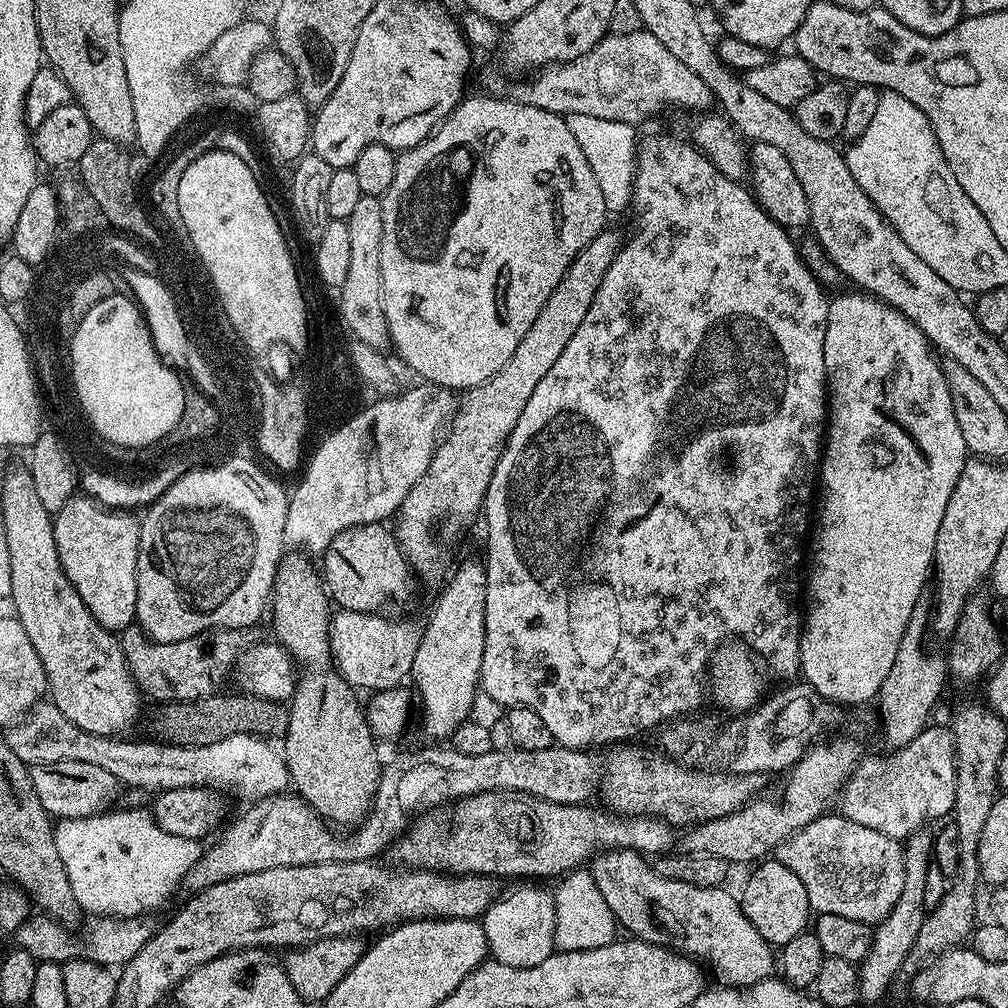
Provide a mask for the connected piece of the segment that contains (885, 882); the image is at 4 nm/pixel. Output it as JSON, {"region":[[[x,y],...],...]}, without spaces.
{"region":[[[839,814],[819,816],[802,830],[787,836],[777,846],[774,858],[782,862],[786,870],[794,870],[794,874],[798,874],[802,886],[806,886],[808,907],[816,914],[842,914],[842,918],[858,918],[858,922],[875,926],[886,919],[890,910],[894,910],[894,902],[902,898],[904,849],[901,841],[886,838],[886,834],[870,830],[870,826],[858,826],[858,822],[850,822]]]}

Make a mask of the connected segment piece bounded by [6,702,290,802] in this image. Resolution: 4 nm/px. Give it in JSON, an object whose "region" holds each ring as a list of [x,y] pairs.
{"region":[[[41,702],[24,717],[22,722],[11,725],[7,729],[8,744],[18,754],[18,758],[26,765],[53,764],[54,762],[90,762],[90,766],[102,766],[121,785],[130,784],[134,788],[190,788],[193,786],[211,786],[216,790],[233,788],[240,796],[245,796],[248,802],[264,800],[268,796],[279,796],[289,787],[288,767],[283,755],[271,748],[267,739],[251,736],[251,734],[234,734],[230,738],[222,738],[222,742],[214,742],[210,746],[194,746],[184,748],[180,744],[138,744],[132,738],[113,738],[98,736],[74,726],[62,710],[51,702]]]}

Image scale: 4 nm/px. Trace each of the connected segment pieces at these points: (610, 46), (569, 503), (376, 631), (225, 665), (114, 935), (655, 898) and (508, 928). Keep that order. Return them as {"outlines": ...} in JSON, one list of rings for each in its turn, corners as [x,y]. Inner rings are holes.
{"outlines":[[[[645,30],[638,32],[616,32],[604,36],[582,58],[571,64],[549,64],[533,71],[527,78],[516,78],[506,92],[507,99],[517,100],[526,106],[538,106],[542,110],[559,112],[567,118],[570,114],[590,114],[590,118],[606,118],[614,122],[626,122],[633,126],[640,126],[643,120],[659,114],[663,108],[685,108],[691,114],[700,114],[711,109],[714,99],[711,90],[706,86],[698,74],[690,70],[683,62],[678,62],[670,50],[666,50],[662,42],[654,38],[654,34]]],[[[648,136],[648,137],[646,137],[646,138],[645,138],[645,140],[644,140],[644,137],[643,137],[643,139],[641,139],[641,140],[640,140],[640,141],[639,141],[639,144],[638,144],[638,147],[637,147],[637,150],[636,150],[636,176],[635,176],[635,177],[634,177],[634,179],[632,179],[632,202],[631,202],[631,205],[630,205],[630,208],[631,208],[631,211],[633,211],[633,210],[634,210],[634,211],[636,211],[636,216],[637,216],[637,220],[636,220],[636,228],[637,228],[637,232],[636,232],[636,233],[634,233],[634,234],[633,234],[633,236],[632,236],[632,237],[630,237],[630,238],[629,238],[629,240],[628,240],[628,237],[627,237],[627,239],[625,239],[625,240],[624,240],[624,241],[623,241],[623,244],[622,244],[622,247],[621,247],[621,249],[620,249],[620,251],[619,251],[619,252],[617,252],[617,253],[616,253],[616,257],[615,257],[615,258],[614,258],[614,262],[610,262],[610,266],[609,266],[609,267],[608,267],[608,269],[607,269],[607,270],[606,270],[606,274],[605,274],[605,275],[604,275],[604,277],[603,277],[603,278],[602,278],[602,284],[601,284],[601,285],[600,285],[600,286],[598,286],[598,294],[594,294],[594,302],[590,302],[590,310],[586,310],[586,318],[585,318],[585,320],[584,320],[584,321],[583,321],[583,322],[582,322],[582,326],[578,326],[578,330],[574,330],[574,338],[570,338],[570,342],[566,342],[566,350],[562,350],[562,355],[560,355],[560,357],[559,357],[559,358],[558,358],[558,362],[554,362],[554,366],[550,366],[550,370],[546,370],[546,378],[542,378],[542,382],[538,382],[538,387],[537,387],[537,388],[535,388],[535,390],[534,390],[534,394],[530,394],[530,402],[526,402],[526,406],[525,406],[525,407],[524,407],[524,409],[523,409],[523,410],[522,410],[522,418],[518,418],[518,426],[514,426],[514,430],[513,430],[513,431],[512,431],[512,433],[511,433],[511,434],[510,434],[510,438],[509,438],[509,439],[508,439],[508,444],[507,444],[507,446],[505,446],[505,447],[504,447],[504,453],[503,453],[503,454],[501,454],[501,456],[500,456],[500,461],[499,461],[499,462],[498,462],[498,466],[497,466],[497,467],[496,467],[496,469],[495,469],[495,470],[494,470],[494,474],[493,474],[493,475],[492,475],[492,477],[491,477],[491,478],[490,478],[490,486],[489,486],[489,487],[488,487],[488,489],[487,489],[487,490],[486,490],[486,494],[485,494],[485,495],[484,495],[484,507],[483,507],[483,509],[482,509],[482,524],[483,524],[483,520],[484,520],[484,524],[485,524],[485,526],[486,526],[486,527],[488,527],[488,560],[487,560],[487,559],[486,559],[486,567],[487,567],[487,570],[488,570],[488,585],[487,585],[487,586],[486,586],[486,642],[485,642],[485,643],[484,643],[484,649],[483,649],[483,650],[482,650],[482,670],[481,670],[481,671],[480,671],[480,688],[481,688],[481,689],[482,689],[482,692],[483,692],[483,695],[484,695],[484,692],[485,692],[485,694],[486,694],[486,695],[488,695],[488,696],[489,696],[489,698],[490,698],[490,699],[492,699],[492,700],[493,700],[493,702],[494,702],[494,703],[496,703],[496,704],[504,704],[504,705],[503,705],[503,707],[504,707],[504,708],[505,708],[505,709],[510,709],[510,708],[529,708],[529,709],[530,709],[530,710],[534,710],[534,714],[538,714],[538,718],[542,718],[542,722],[546,722],[546,726],[547,726],[547,727],[548,727],[548,729],[550,729],[550,734],[551,734],[551,735],[552,735],[552,738],[553,738],[553,741],[555,741],[555,743],[556,743],[556,744],[557,744],[557,745],[559,745],[559,747],[561,747],[561,748],[578,748],[578,749],[581,749],[581,750],[592,750],[592,749],[595,749],[595,747],[594,747],[594,746],[595,746],[595,744],[612,744],[612,743],[613,743],[613,744],[612,744],[612,745],[615,745],[615,744],[616,744],[616,743],[617,743],[617,742],[628,742],[628,741],[631,741],[631,740],[628,740],[628,739],[630,739],[630,738],[631,738],[631,736],[636,736],[636,735],[638,735],[638,734],[639,734],[639,732],[648,732],[648,731],[650,731],[650,730],[651,730],[651,728],[656,728],[656,727],[657,727],[657,728],[656,728],[656,729],[659,729],[659,728],[660,728],[660,727],[661,727],[661,725],[663,725],[663,724],[664,724],[664,723],[665,723],[665,722],[676,722],[676,721],[679,721],[679,720],[680,720],[680,719],[681,719],[681,718],[684,718],[684,717],[687,717],[687,716],[684,716],[684,715],[686,715],[686,714],[687,714],[687,712],[696,712],[696,711],[698,711],[698,710],[699,710],[699,708],[700,708],[700,707],[702,707],[702,706],[703,706],[703,704],[704,704],[704,696],[705,696],[705,700],[706,700],[706,669],[707,669],[707,667],[708,667],[708,665],[709,665],[709,664],[711,664],[711,663],[712,663],[712,655],[714,655],[714,653],[716,653],[716,649],[717,649],[717,648],[719,648],[719,647],[720,647],[720,645],[721,645],[721,644],[723,644],[723,643],[725,643],[725,642],[728,642],[728,641],[731,641],[731,640],[732,640],[732,639],[733,639],[733,637],[735,637],[735,639],[736,639],[736,640],[737,640],[737,641],[740,641],[740,642],[743,642],[743,643],[744,643],[744,644],[745,644],[745,645],[747,645],[747,647],[748,647],[748,648],[749,648],[749,649],[751,649],[751,651],[752,651],[752,652],[753,652],[753,653],[755,653],[755,655],[756,655],[756,656],[757,656],[757,657],[759,657],[759,659],[760,659],[760,660],[761,660],[761,661],[763,661],[763,660],[762,660],[762,659],[764,659],[764,660],[765,660],[765,662],[766,662],[766,663],[768,663],[768,668],[769,668],[769,670],[770,670],[770,671],[772,671],[772,672],[781,672],[781,674],[782,674],[782,675],[784,675],[784,676],[792,676],[792,675],[794,675],[794,674],[795,674],[795,675],[797,675],[797,673],[799,673],[799,672],[800,672],[800,633],[801,633],[801,631],[802,631],[802,608],[801,608],[801,605],[800,605],[800,606],[798,606],[798,605],[796,605],[796,599],[798,599],[798,598],[799,598],[799,596],[800,596],[800,599],[801,599],[801,596],[802,596],[802,568],[801,568],[801,572],[800,572],[800,543],[802,543],[802,542],[803,542],[803,540],[804,540],[804,543],[805,543],[805,540],[806,540],[806,537],[807,537],[807,536],[808,536],[808,535],[809,535],[809,532],[810,532],[810,508],[809,508],[809,512],[808,512],[808,507],[809,507],[809,506],[810,506],[810,505],[811,505],[811,504],[812,504],[812,503],[813,503],[813,500],[814,500],[814,485],[815,485],[815,484],[816,484],[816,483],[817,483],[817,480],[818,480],[818,465],[819,465],[819,463],[820,463],[820,461],[821,461],[821,453],[822,453],[822,441],[823,441],[823,440],[824,440],[824,439],[825,439],[825,436],[826,436],[826,383],[825,383],[825,374],[824,374],[824,362],[823,362],[823,342],[825,342],[825,340],[826,340],[826,318],[827,318],[827,317],[828,317],[828,301],[829,301],[829,297],[828,297],[828,296],[827,296],[827,295],[825,295],[825,296],[824,296],[824,292],[825,292],[825,289],[824,289],[824,288],[823,288],[823,287],[822,287],[822,285],[821,285],[821,283],[820,283],[820,281],[819,281],[819,280],[817,280],[817,279],[816,279],[816,275],[814,275],[814,273],[812,273],[812,271],[810,271],[810,269],[809,269],[809,268],[808,268],[808,265],[807,265],[807,264],[805,264],[805,262],[804,262],[804,258],[803,258],[803,255],[801,255],[801,253],[800,253],[800,252],[799,252],[799,251],[798,251],[798,248],[795,248],[795,246],[794,246],[794,245],[792,245],[792,240],[791,240],[791,238],[790,238],[790,237],[788,237],[788,236],[791,236],[791,235],[789,235],[789,233],[788,233],[788,232],[787,232],[787,231],[786,231],[786,230],[785,230],[785,229],[784,229],[784,228],[783,228],[783,226],[781,226],[781,224],[779,224],[779,223],[778,223],[778,222],[774,222],[774,221],[773,221],[773,220],[772,220],[772,219],[770,219],[770,217],[768,217],[768,215],[766,215],[766,214],[765,214],[765,213],[764,213],[764,209],[763,209],[763,208],[761,208],[761,207],[760,207],[760,205],[759,205],[759,204],[757,204],[757,202],[756,202],[756,198],[755,198],[755,195],[753,195],[753,193],[752,193],[752,192],[751,192],[751,191],[749,191],[749,189],[748,189],[748,188],[747,188],[747,187],[745,187],[745,185],[744,185],[744,184],[743,184],[743,183],[741,183],[741,181],[738,181],[738,180],[731,180],[731,179],[730,179],[730,178],[726,178],[726,174],[722,174],[722,170],[718,170],[718,166],[714,166],[714,162],[710,162],[710,158],[706,158],[706,157],[705,157],[705,156],[704,156],[704,155],[702,155],[702,154],[701,154],[701,153],[700,153],[700,151],[698,151],[698,149],[696,149],[696,147],[695,147],[695,146],[693,146],[693,144],[692,144],[692,143],[690,143],[690,142],[689,142],[689,141],[688,141],[688,140],[687,140],[687,139],[684,139],[684,140],[679,140],[679,138],[678,138],[678,137],[676,137],[676,136]],[[732,444],[736,444],[736,452],[738,452],[738,453],[739,453],[739,455],[738,455],[738,456],[735,456],[735,458],[733,458],[733,459],[732,459],[732,460],[730,460],[730,463],[728,463],[728,462],[725,462],[725,463],[726,463],[726,464],[720,464],[720,456],[719,456],[719,452],[720,452],[720,454],[721,454],[721,453],[723,453],[723,452],[724,452],[724,451],[725,451],[725,450],[726,450],[726,449],[728,449],[728,447],[729,447],[729,446],[731,446],[731,445],[732,445]],[[564,548],[572,548],[572,549],[570,549],[570,550],[569,550],[569,552],[568,552],[568,557],[566,557],[566,558],[565,558],[565,560],[564,560]]],[[[339,609],[332,617],[330,628],[330,646],[332,647],[332,662],[341,678],[351,688],[363,690],[369,688],[369,693],[383,692],[386,688],[401,687],[402,680],[396,675],[401,672],[404,678],[411,677],[414,666],[414,654],[418,654],[418,642],[420,641],[421,625],[411,624],[408,620],[387,620],[387,615],[375,612],[359,612],[358,610]]],[[[135,622],[119,633],[122,654],[126,658],[126,666],[130,670],[132,680],[145,697],[153,696],[156,702],[183,702],[213,695],[215,688],[212,687],[222,683],[227,676],[229,679],[233,675],[236,662],[245,647],[240,636],[243,635],[236,630],[213,630],[194,638],[182,638],[182,642],[158,642],[149,638]]],[[[36,914],[24,921],[14,933],[15,943],[31,954],[37,962],[41,960],[54,960],[63,962],[83,958],[92,960],[95,964],[103,964],[113,970],[128,964],[146,946],[154,931],[154,924],[148,918],[115,919],[92,918],[84,928],[84,940],[67,932],[65,925],[59,920],[53,920],[47,914]]],[[[617,848],[593,856],[590,861],[590,871],[602,898],[606,898],[606,906],[614,914],[617,925],[624,928],[625,933],[635,939],[645,940],[647,944],[658,944],[681,956],[695,958],[697,961],[708,960],[707,967],[717,976],[719,983],[724,986],[745,989],[759,980],[767,980],[774,972],[774,948],[767,944],[750,926],[750,918],[742,910],[739,899],[727,892],[727,887],[699,888],[686,882],[674,882],[674,878],[666,878],[656,871],[651,863],[647,864],[641,853],[632,848]]],[[[522,886],[509,895],[496,900],[482,918],[484,933],[491,957],[515,969],[529,969],[541,965],[555,951],[554,918],[555,897],[548,891],[534,886]]]]}

